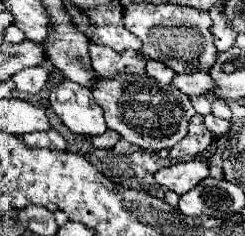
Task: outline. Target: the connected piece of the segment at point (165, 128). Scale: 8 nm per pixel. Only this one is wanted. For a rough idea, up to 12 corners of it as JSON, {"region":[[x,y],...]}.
{"region":[[145,74],[97,78],[107,126],[149,152],[173,148],[189,96]]}

